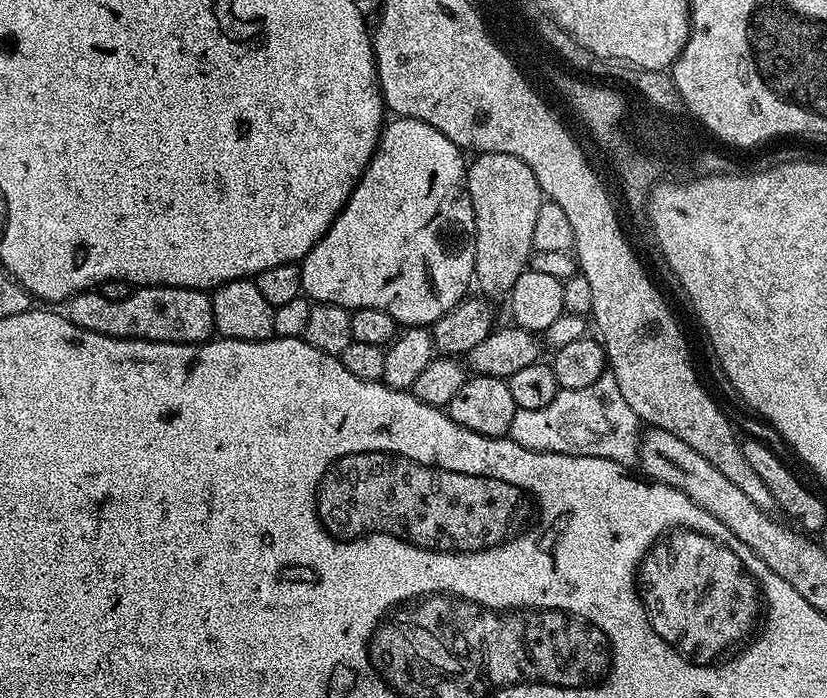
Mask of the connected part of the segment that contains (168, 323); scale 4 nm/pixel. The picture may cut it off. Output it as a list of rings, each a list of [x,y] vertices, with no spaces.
[[[136,286],[129,296],[121,300],[111,300],[98,290],[89,290],[69,298],[66,308],[68,320],[74,322],[74,326],[123,340],[202,344],[213,339],[216,332],[212,297],[199,288]]]

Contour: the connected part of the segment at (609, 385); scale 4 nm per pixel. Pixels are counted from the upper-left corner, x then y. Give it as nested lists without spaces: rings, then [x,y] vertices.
[[[610,374],[578,390],[560,388],[549,404],[536,410],[517,408],[508,431],[510,439],[526,450],[606,458],[625,466],[637,463],[641,435],[641,420],[630,410],[622,390],[618,390],[618,382]]]

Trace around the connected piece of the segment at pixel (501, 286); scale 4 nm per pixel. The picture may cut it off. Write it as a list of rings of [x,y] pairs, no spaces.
[[[481,152],[473,160],[476,161],[473,164],[471,161],[466,168],[466,183],[476,227],[474,284],[485,297],[504,298],[529,267],[534,251],[534,225],[546,197],[540,191],[538,178],[534,178],[534,170],[522,158],[501,152]]]

